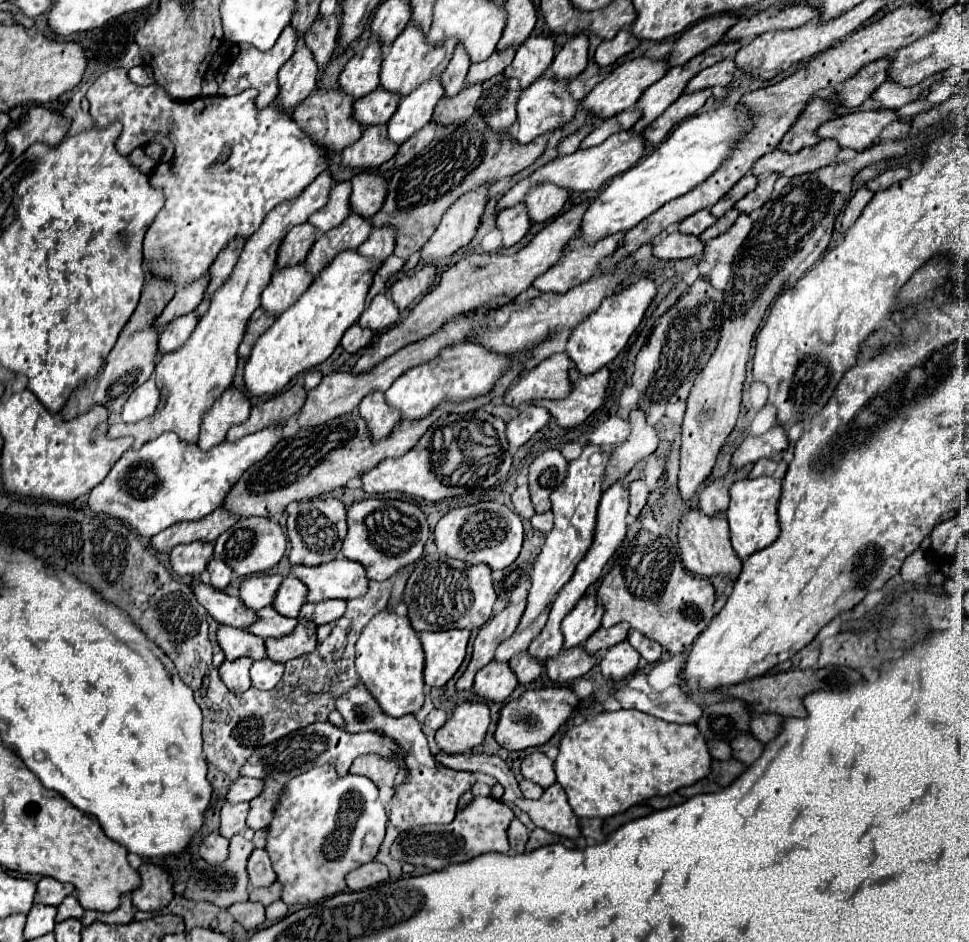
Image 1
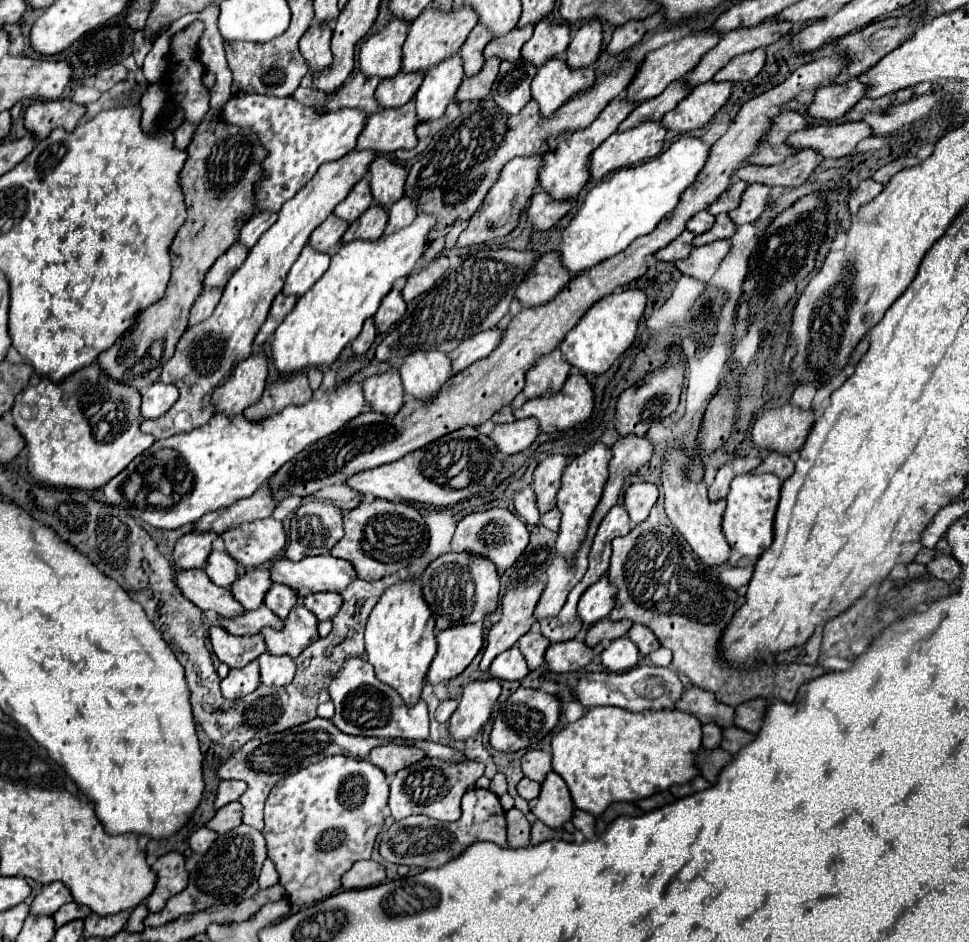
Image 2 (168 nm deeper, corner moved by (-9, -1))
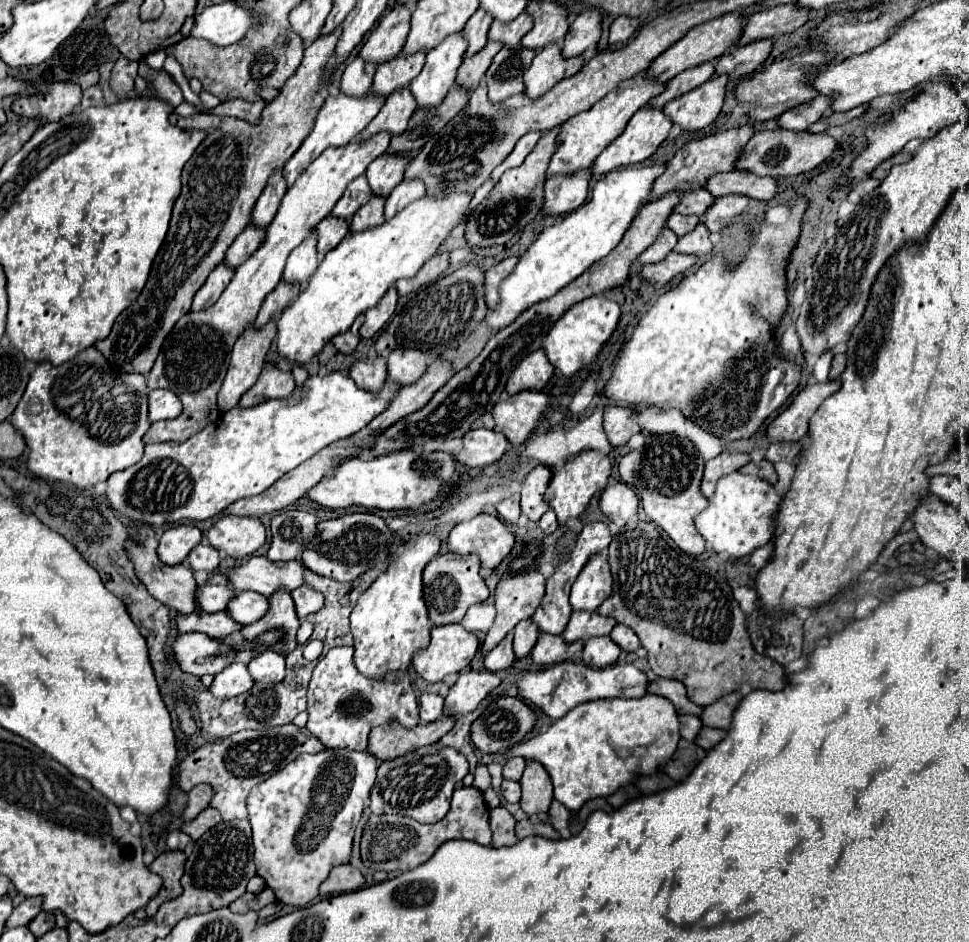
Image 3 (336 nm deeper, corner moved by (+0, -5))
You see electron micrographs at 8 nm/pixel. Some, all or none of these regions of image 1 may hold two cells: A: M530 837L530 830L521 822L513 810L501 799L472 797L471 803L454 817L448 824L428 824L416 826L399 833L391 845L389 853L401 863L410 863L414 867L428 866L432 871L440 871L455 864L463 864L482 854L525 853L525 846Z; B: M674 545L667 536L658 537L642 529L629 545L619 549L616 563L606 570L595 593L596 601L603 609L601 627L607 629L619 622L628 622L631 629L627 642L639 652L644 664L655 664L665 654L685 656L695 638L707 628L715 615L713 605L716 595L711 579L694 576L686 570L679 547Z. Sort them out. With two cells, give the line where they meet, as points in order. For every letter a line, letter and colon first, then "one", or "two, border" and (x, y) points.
A: two, border (514, 816), (507, 828), (510, 852)
B: two, border (630, 629), (636, 629), (653, 639), (666, 653)

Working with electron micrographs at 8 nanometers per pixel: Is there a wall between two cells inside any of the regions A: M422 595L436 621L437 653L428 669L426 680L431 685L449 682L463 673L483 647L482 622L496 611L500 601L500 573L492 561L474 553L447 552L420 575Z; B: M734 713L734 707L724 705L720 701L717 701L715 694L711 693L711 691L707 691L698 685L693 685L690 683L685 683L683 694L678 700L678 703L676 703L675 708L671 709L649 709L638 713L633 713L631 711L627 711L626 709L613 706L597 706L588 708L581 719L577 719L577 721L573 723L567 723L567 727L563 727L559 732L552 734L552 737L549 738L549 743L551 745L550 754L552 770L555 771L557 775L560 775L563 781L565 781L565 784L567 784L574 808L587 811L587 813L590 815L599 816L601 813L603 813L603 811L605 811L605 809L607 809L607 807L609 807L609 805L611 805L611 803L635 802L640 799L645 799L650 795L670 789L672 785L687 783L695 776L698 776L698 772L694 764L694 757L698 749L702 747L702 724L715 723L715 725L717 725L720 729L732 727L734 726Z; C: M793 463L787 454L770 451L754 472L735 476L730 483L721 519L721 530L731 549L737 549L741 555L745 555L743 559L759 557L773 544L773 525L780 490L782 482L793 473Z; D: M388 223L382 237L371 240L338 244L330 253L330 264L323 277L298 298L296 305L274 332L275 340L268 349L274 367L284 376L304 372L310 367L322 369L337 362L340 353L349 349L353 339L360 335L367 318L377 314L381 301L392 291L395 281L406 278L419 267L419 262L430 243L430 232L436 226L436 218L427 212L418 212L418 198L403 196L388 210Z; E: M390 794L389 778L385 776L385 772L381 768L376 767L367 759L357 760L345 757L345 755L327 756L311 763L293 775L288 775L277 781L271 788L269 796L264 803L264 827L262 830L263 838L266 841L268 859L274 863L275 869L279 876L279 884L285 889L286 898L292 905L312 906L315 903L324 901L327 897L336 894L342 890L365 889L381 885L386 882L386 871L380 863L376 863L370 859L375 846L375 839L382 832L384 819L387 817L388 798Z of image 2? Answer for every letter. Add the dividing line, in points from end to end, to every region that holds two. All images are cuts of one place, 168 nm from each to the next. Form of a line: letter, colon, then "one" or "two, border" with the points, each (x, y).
A: two, border (481, 622), (448, 626), (437, 631)
B: two, border (675, 708), (685, 710), (702, 723)
C: two, border (754, 472), (772, 472), (781, 482)
D: two, border (418, 212), (407, 226), (384, 235)
E: two, border (369, 859), (357, 860), (340, 877), (342, 889)

